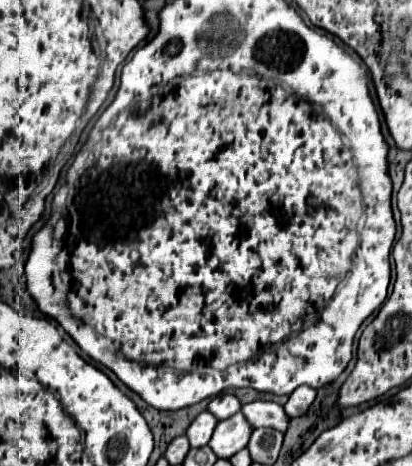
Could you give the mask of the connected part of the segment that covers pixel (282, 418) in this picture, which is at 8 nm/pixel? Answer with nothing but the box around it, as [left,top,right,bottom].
[241,401,287,433]

